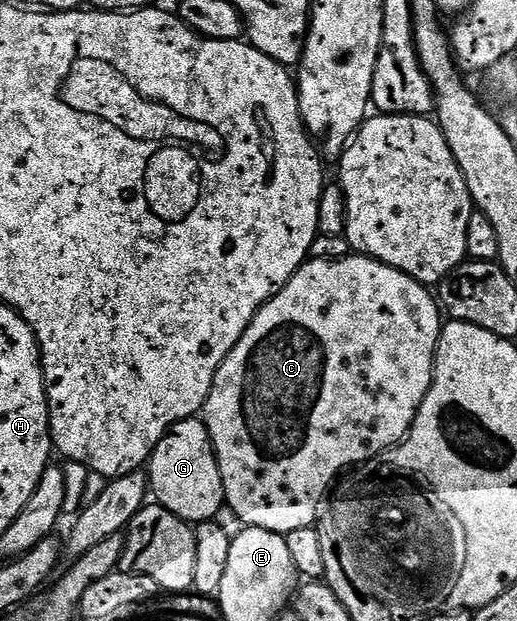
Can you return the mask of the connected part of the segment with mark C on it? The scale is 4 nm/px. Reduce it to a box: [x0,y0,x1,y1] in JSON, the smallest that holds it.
[201,255,441,535]

